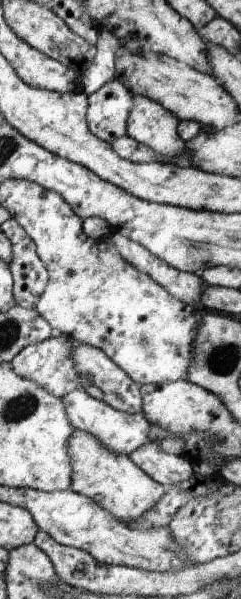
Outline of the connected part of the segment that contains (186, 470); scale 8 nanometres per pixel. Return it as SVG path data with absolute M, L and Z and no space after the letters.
M159 442L139 446L128 457L132 464L164 488L178 484L194 474L186 458L166 453Z

